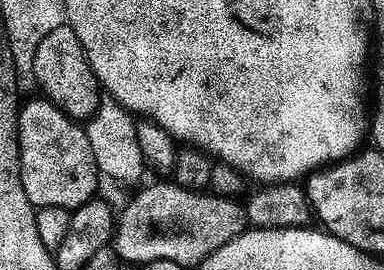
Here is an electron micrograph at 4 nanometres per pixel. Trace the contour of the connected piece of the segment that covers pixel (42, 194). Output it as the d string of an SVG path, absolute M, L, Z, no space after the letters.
M37 97L21 106L16 136L22 189L26 189L26 197L33 207L58 205L73 212L94 198L97 194L98 170L85 128L77 120L71 119L49 99Z

